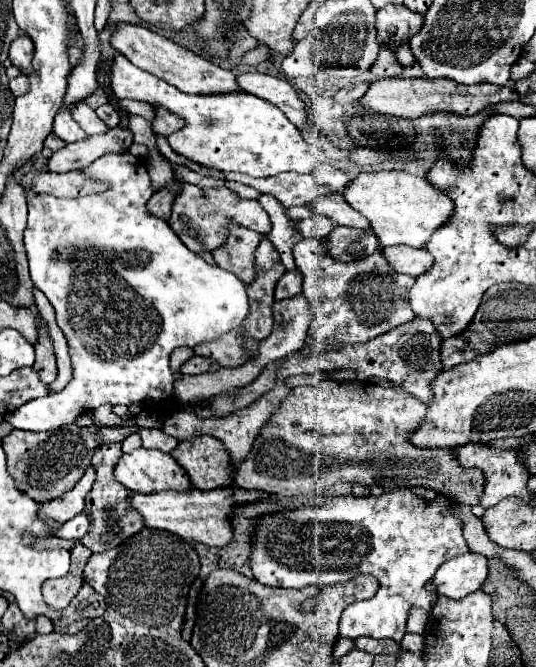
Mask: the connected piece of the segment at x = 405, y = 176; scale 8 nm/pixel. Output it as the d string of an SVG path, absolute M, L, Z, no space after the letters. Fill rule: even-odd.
M402 170L362 172L342 190L342 196L354 210L370 220L382 248L394 244L424 248L432 232L440 228L452 212L452 200L446 194L434 190L426 178Z

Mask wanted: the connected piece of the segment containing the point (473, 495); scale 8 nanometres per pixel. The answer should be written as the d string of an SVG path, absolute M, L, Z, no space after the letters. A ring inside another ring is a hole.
M324 380L322 384L316 386L300 386L300 388L292 388L290 396L280 404L280 408L276 410L276 414L270 418L270 422L262 428L260 438L254 440L252 446L252 454L246 462L242 462L240 472L236 474L236 486L244 488L244 490L260 490L266 494L278 494L278 496L296 496L296 494L314 494L318 492L324 484L336 482L336 480L350 480L350 482L362 482L362 484L376 484L382 482L384 488L388 490L390 486L398 486L398 488L412 488L412 486L422 486L422 488L430 488L438 494L444 494L446 498L460 502L460 504L468 504L474 506L478 504L480 492L482 492L482 472L480 470L472 470L472 468L462 468L454 456L452 450L420 450L416 446L412 446L408 442L410 432L416 428L416 424L422 420L422 416L426 414L426 404L422 404L422 400L418 400L416 396L410 396L410 392L406 392L402 386L380 386L376 382L370 380L344 380L344 382L334 382L334 380Z

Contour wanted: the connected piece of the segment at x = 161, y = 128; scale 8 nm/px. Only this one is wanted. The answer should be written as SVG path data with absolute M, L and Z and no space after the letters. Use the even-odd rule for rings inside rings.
M156 108L156 118L152 122L152 130L154 134L160 134L160 136L170 136L174 134L176 130L180 130L184 126L184 120L174 116L172 112L164 110L164 108Z

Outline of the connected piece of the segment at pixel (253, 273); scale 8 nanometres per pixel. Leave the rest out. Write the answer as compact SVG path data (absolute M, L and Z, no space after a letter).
M230 224L226 242L212 252L216 264L232 274L236 274L244 284L252 284L258 276L254 252L262 240L262 234L242 228L238 224Z

